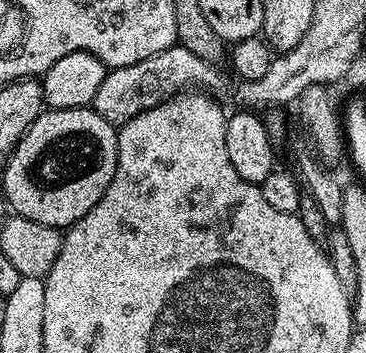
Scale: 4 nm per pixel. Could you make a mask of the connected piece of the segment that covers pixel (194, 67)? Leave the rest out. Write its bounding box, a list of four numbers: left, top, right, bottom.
[92,44,226,127]

